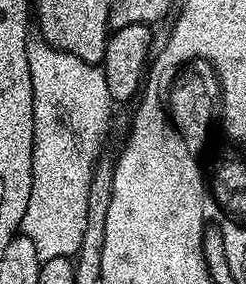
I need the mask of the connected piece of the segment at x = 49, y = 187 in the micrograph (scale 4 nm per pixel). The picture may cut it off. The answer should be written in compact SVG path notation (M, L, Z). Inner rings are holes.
M38 34L27 37L27 57L29 78L33 82L33 170L29 206L25 206L21 232L33 242L40 261L74 257L81 246L81 238L85 238L89 182L93 178L95 161L101 155L99 147L103 144L103 135L111 124L113 101L100 65L88 64L73 54L52 48L50 42Z

